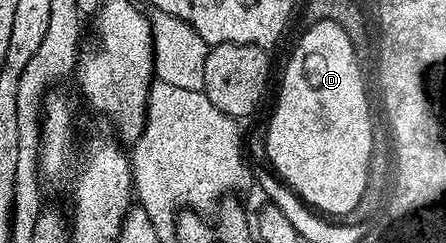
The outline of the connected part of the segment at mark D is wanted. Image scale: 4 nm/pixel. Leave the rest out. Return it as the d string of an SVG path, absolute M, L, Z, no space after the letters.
M316 20L310 26L312 28L292 50L291 61L283 72L279 101L267 128L267 156L279 180L305 205L320 213L342 218L347 211L354 210L365 194L367 178L371 175L371 155L377 143L373 134L376 121L373 119L373 104L371 108L371 100L367 97L367 84L359 69L359 56L355 53L357 45L351 39L351 33L335 20Z

